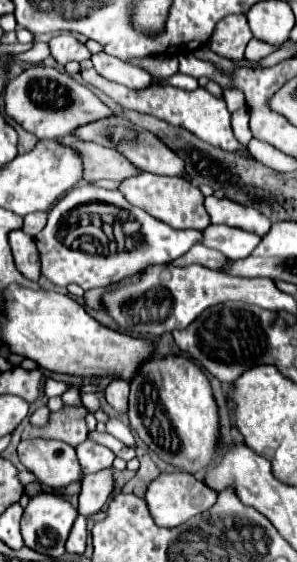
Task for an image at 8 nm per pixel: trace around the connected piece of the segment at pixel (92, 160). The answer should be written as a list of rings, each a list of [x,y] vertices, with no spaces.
[[[66,135],[60,141],[62,145],[70,145],[72,149],[78,149],[78,153],[82,153],[82,163],[84,163],[82,179],[86,183],[92,183],[96,179],[122,181],[124,177],[138,173],[138,169],[130,165],[130,161],[126,161],[126,157],[120,155],[116,149],[92,141],[82,141],[80,137],[74,135]]]

